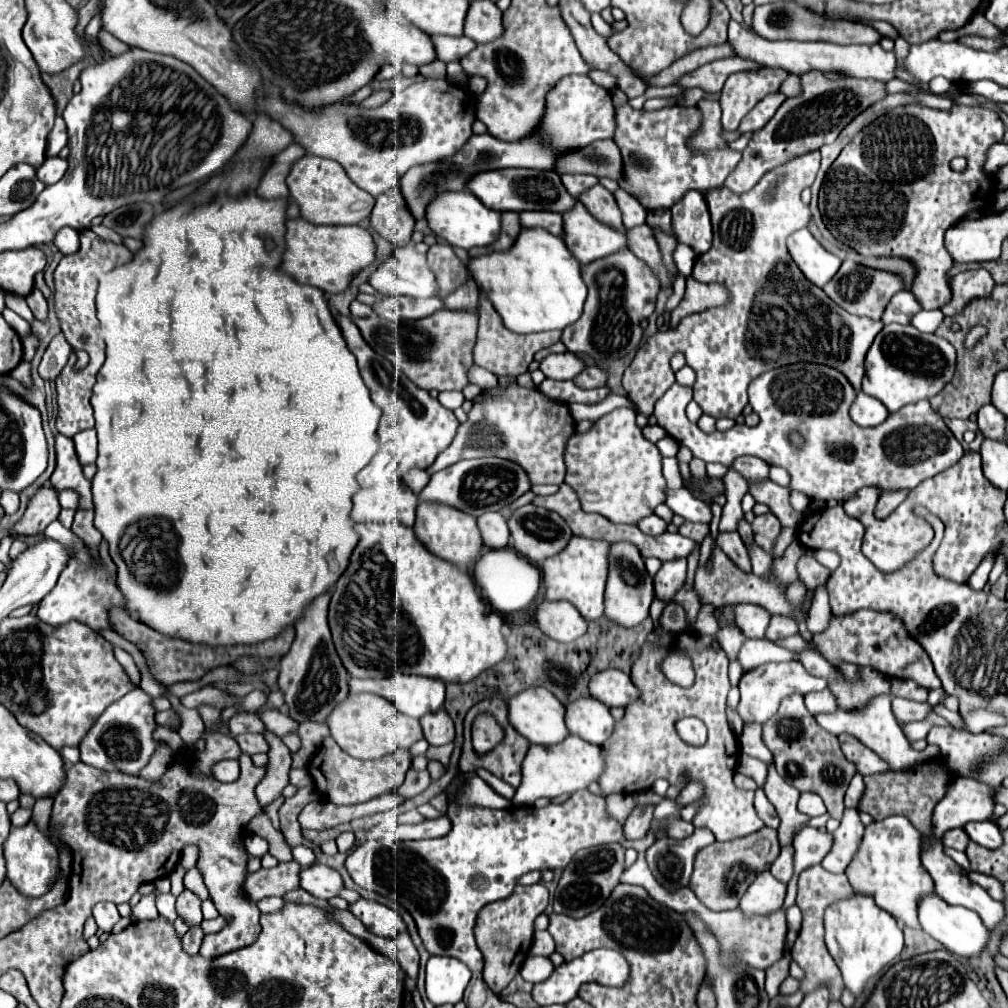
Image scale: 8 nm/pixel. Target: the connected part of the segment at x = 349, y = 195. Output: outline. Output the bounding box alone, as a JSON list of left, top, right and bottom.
[287,157,375,225]

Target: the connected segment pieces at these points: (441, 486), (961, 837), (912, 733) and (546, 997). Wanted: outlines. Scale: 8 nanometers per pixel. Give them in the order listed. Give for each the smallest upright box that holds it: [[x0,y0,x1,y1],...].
[[419,457,531,517],[941,829,971,851],[903,715,943,741],[531,949,629,1005]]

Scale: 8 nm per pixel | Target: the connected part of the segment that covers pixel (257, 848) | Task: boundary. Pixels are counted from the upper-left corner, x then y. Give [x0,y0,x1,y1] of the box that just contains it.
[245,833,269,857]

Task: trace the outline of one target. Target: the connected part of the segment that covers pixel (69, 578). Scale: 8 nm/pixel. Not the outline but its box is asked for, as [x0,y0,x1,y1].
[37,541,123,635]

